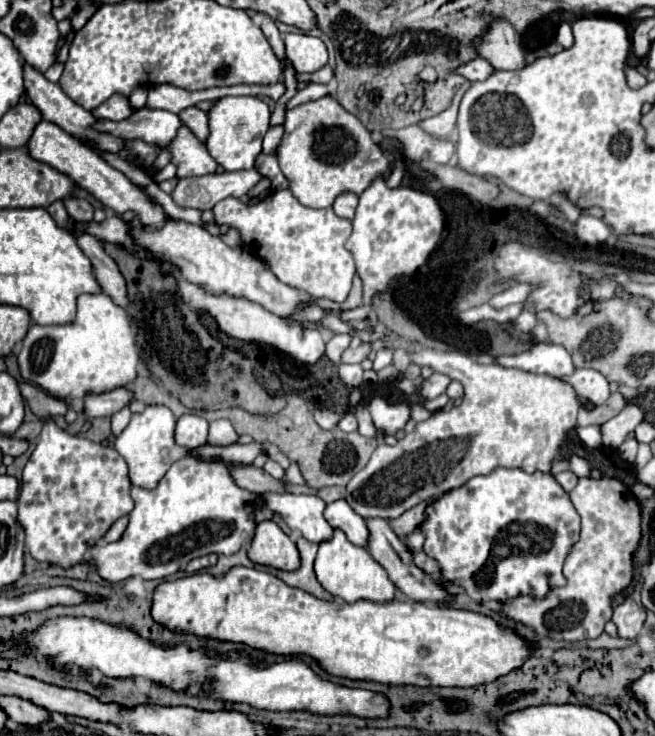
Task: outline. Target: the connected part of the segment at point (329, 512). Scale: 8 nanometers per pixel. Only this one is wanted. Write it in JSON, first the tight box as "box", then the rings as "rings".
{"box":[324,499,368,547],"rings":[[[344,499],[328,503],[324,509],[324,517],[334,529],[342,529],[354,545],[366,547],[366,543],[368,543],[366,521]]]}

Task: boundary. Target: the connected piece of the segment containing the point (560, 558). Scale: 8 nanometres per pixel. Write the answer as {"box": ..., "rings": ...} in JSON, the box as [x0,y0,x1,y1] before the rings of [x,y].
{"box":[420,469,580,603],"rings":[[[494,469],[490,475],[480,475],[480,477],[474,477],[470,479],[464,487],[458,487],[458,489],[452,489],[448,493],[442,495],[442,499],[438,499],[434,505],[428,507],[426,511],[426,521],[420,525],[420,529],[424,531],[426,535],[426,543],[424,543],[424,551],[426,555],[434,557],[440,567],[442,567],[442,575],[460,585],[468,597],[476,603],[488,603],[488,601],[496,601],[496,603],[504,603],[506,599],[512,599],[512,597],[518,597],[518,595],[534,595],[534,597],[544,597],[548,593],[550,587],[554,585],[564,585],[564,575],[560,571],[560,567],[564,565],[564,559],[570,551],[570,547],[576,543],[578,539],[578,533],[580,533],[580,515],[576,513],[576,509],[572,507],[570,499],[568,499],[568,493],[556,483],[556,479],[552,475],[546,475],[546,473],[526,473],[522,469]]]}

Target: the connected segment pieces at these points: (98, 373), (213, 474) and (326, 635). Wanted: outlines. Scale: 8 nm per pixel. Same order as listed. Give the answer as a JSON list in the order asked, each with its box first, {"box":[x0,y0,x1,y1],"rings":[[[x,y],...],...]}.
[{"box":[18,291,138,411],"rings":[[[104,291],[82,293],[76,299],[76,319],[66,325],[30,325],[18,353],[18,365],[24,381],[36,383],[52,395],[70,401],[74,411],[82,411],[86,391],[104,393],[130,383],[136,377],[138,347],[126,311]]]},{"box":[86,457,262,583],"rings":[[[184,457],[166,471],[154,489],[132,487],[134,509],[124,537],[116,543],[94,545],[86,561],[98,567],[102,579],[120,583],[132,575],[142,579],[164,579],[188,565],[188,561],[218,553],[236,553],[254,535],[252,509],[262,505],[262,497],[240,489],[222,461],[202,461]]]},{"box":[152,567,532,687],"rings":[[[232,567],[222,577],[194,573],[176,581],[164,581],[156,587],[152,599],[154,621],[170,627],[172,631],[194,633],[198,637],[212,637],[220,641],[236,641],[278,655],[310,655],[324,671],[358,681],[418,687],[476,687],[508,675],[510,669],[518,669],[524,659],[532,655],[528,643],[518,637],[514,629],[502,629],[496,621],[480,613],[442,609],[434,603],[414,601],[356,601],[352,605],[340,599],[322,601],[302,589],[284,585],[284,581],[276,575],[246,567]]]}]

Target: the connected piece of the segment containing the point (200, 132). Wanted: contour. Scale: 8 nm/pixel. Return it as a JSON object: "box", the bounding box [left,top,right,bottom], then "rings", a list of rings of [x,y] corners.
{"box":[178,107,209,141],"rings":[[[188,107],[188,109],[180,111],[178,117],[180,117],[180,121],[182,121],[186,127],[192,129],[192,133],[194,133],[200,141],[206,141],[206,137],[209,135],[209,127],[208,117],[206,117],[204,111],[200,111],[200,109],[196,109],[196,107]]]}

